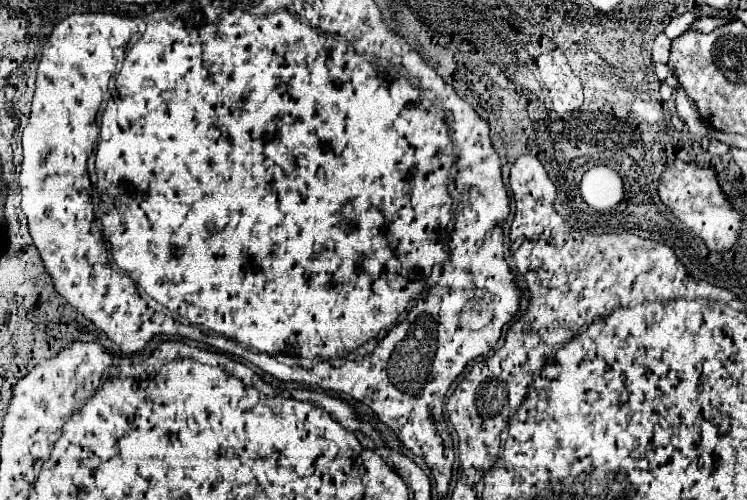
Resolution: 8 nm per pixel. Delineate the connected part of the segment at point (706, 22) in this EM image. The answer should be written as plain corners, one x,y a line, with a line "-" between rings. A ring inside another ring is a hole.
702,18
702,20
698,20
696,24
692,24
692,30
700,30
700,32
712,32
716,26
720,26
722,24
722,20
718,20
718,18

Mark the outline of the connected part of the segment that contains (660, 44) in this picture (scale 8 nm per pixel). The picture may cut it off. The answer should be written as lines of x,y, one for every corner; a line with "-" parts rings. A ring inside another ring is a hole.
662,32
662,34
658,34
656,36
656,40
654,40
654,46
652,46
652,60
654,62
668,62
668,52
670,52
670,38

